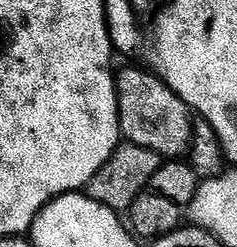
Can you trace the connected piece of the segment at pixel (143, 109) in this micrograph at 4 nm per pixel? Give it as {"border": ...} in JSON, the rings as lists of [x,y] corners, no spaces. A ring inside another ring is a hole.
{"border":[[[126,68],[123,72],[121,69],[114,82],[122,140],[127,144],[144,146],[144,150],[152,150],[163,158],[185,157],[194,133],[192,110],[160,77],[143,68]]]}

